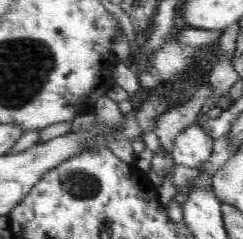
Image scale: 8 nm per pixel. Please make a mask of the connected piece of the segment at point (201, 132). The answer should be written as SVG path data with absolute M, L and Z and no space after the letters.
M196 122L178 134L170 153L174 164L199 170L212 154L213 145L213 138Z

